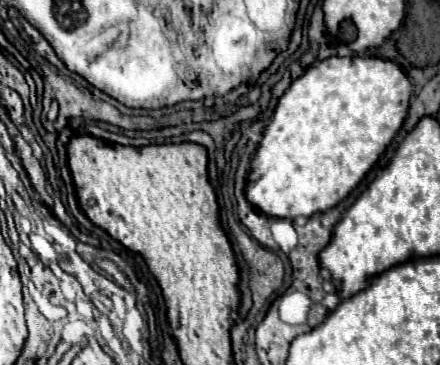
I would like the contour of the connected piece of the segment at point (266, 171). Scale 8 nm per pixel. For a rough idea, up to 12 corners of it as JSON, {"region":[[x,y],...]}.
{"region":[[330,56],[278,100],[246,182],[310,218],[362,182],[408,114],[394,60]]}

